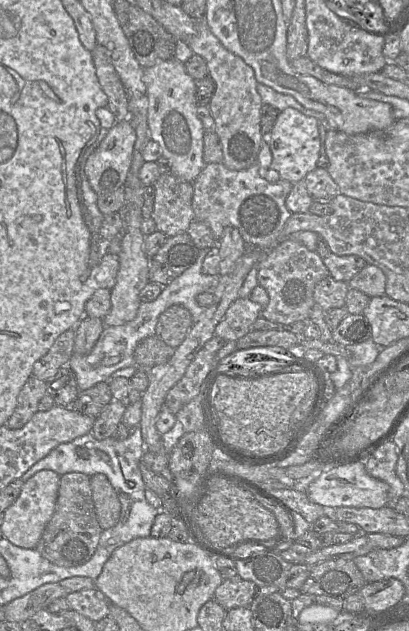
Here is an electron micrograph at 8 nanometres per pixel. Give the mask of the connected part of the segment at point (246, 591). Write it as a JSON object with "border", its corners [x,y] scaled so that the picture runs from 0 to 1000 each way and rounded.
{"border":[[[587,913],[550,918],[526,935],[523,946],[553,967],[579,962],[609,962],[619,949],[631,943],[631,930],[609,919]]]}

